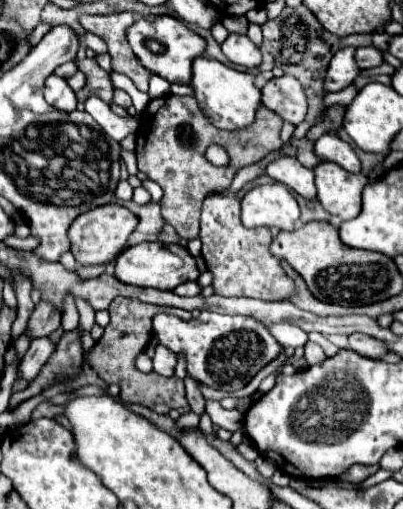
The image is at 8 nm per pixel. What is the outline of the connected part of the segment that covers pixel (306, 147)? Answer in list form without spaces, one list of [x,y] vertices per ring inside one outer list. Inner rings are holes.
[[[300,137],[300,139],[292,139],[292,145],[298,149],[296,159],[298,159],[304,167],[314,169],[314,167],[320,163],[320,157],[314,153],[314,141],[308,141],[306,137]]]

